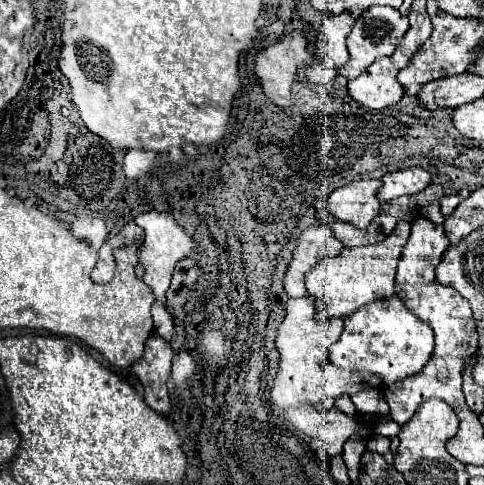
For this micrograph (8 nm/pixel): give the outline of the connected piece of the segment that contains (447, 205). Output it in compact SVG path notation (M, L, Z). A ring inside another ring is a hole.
M459 194L446 195L446 197L440 201L440 207L442 207L442 215L444 215L444 217L452 215L452 211L458 207L458 203L460 203L462 200L463 198Z

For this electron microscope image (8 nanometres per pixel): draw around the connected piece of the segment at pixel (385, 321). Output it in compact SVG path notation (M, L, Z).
M392 293L386 299L372 301L356 313L344 319L344 331L330 349L330 359L342 369L360 369L378 373L384 385L402 381L414 373L420 373L428 363L434 349L434 331L422 319L418 319L400 299Z

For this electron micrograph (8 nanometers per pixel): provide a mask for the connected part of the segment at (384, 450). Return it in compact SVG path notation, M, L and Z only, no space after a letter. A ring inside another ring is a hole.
M377 435L368 440L367 449L374 453L380 453L380 455L386 455L390 453L390 443L388 437Z

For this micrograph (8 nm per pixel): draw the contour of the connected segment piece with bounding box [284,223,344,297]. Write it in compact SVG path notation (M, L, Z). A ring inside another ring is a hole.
M312 225L304 229L298 235L298 243L292 251L292 259L288 263L286 275L284 275L284 289L290 297L304 297L304 275L314 267L314 263L322 261L324 257L338 255L344 249L344 245L334 237L334 231L330 225Z

